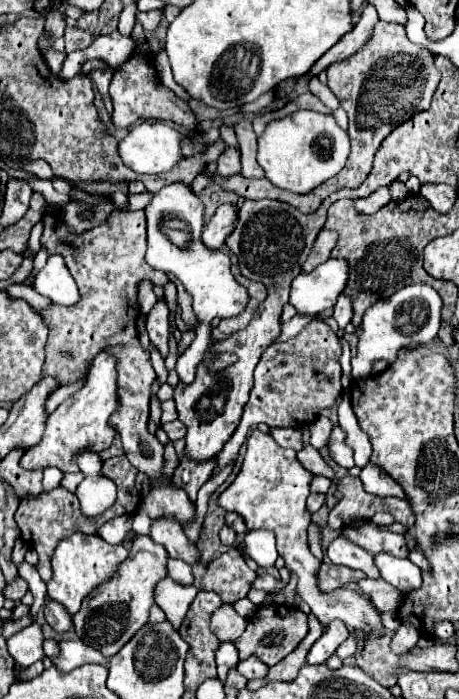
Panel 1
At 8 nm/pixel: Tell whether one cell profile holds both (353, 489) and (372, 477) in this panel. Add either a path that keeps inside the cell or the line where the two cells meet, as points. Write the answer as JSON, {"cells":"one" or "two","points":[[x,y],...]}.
{"cells":"two","points":[[360,477],[364,489],[367,492],[374,494],[375,496],[392,496],[406,499]]}

